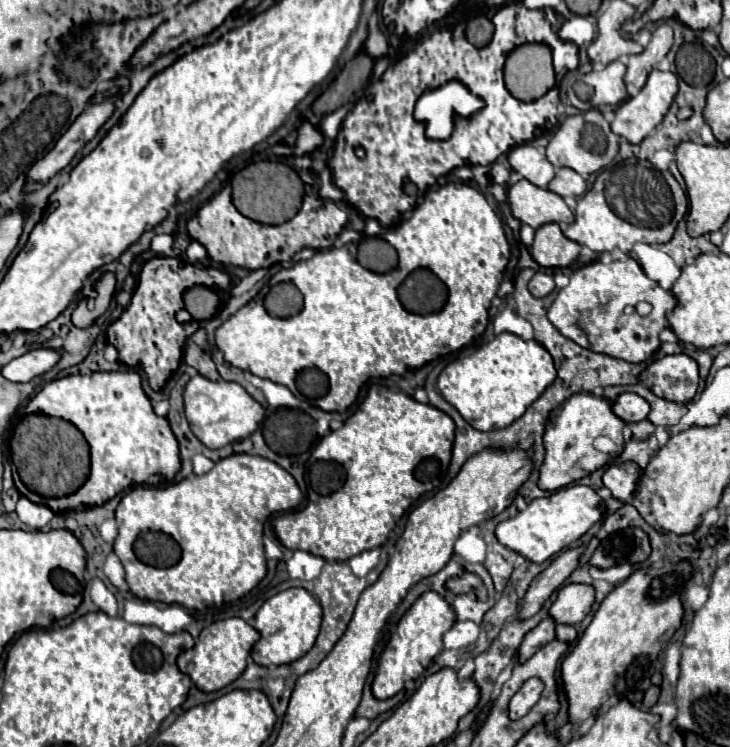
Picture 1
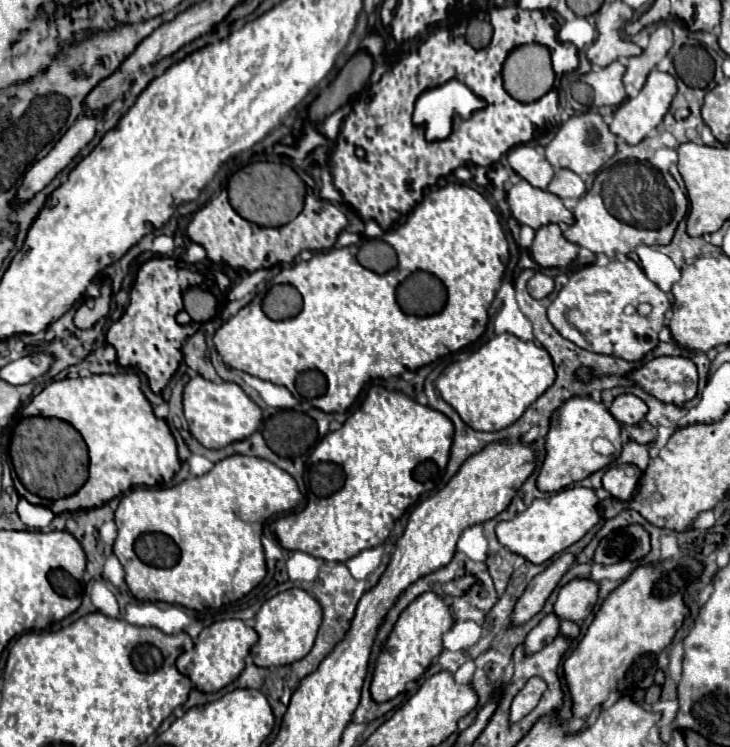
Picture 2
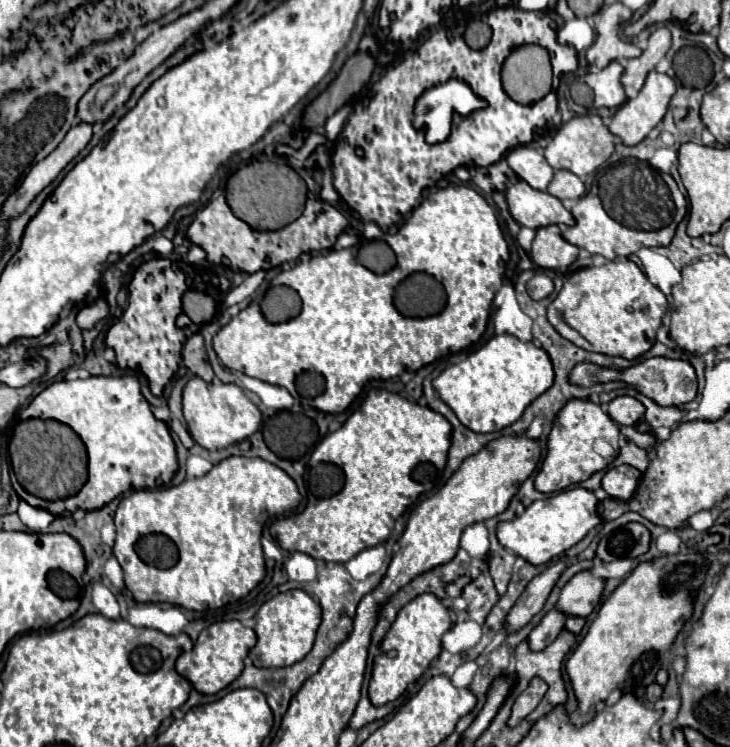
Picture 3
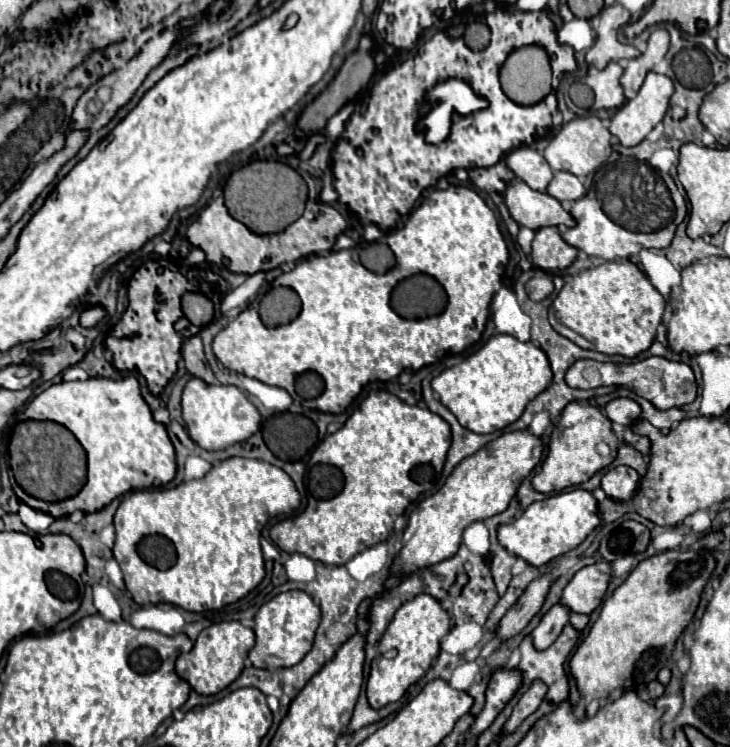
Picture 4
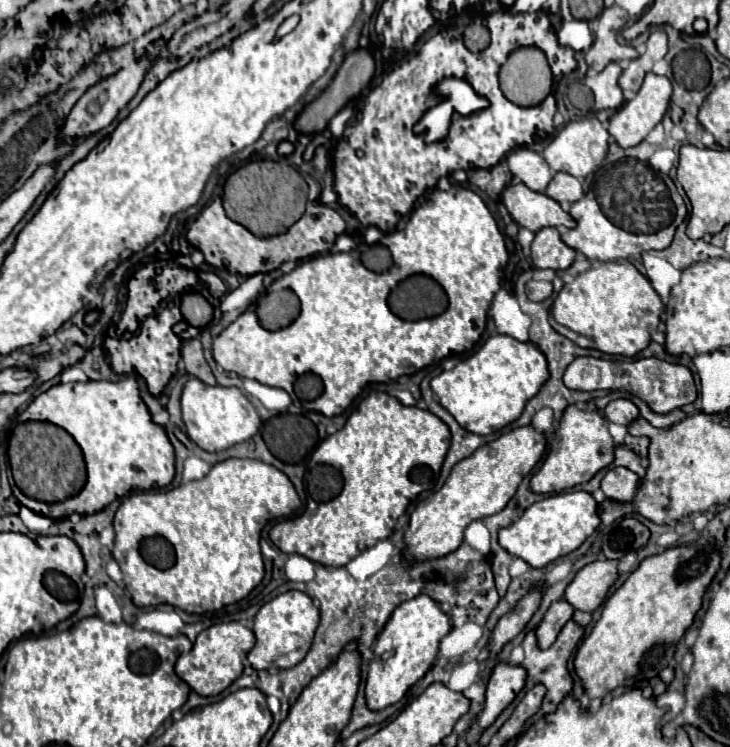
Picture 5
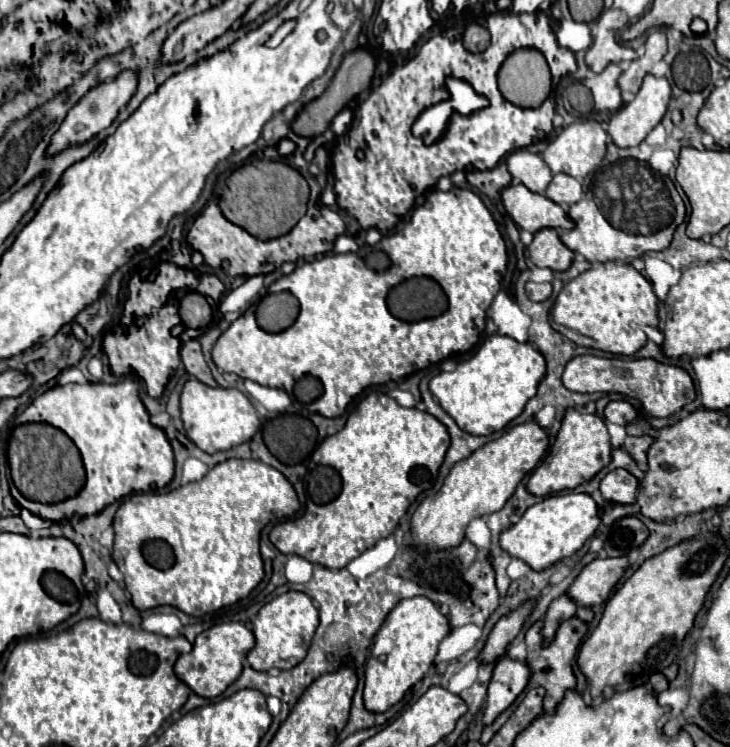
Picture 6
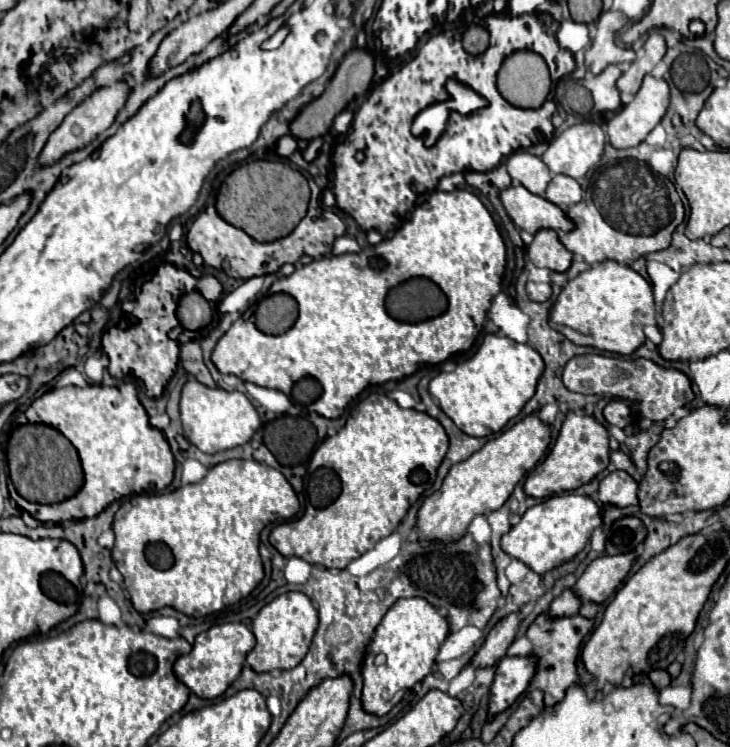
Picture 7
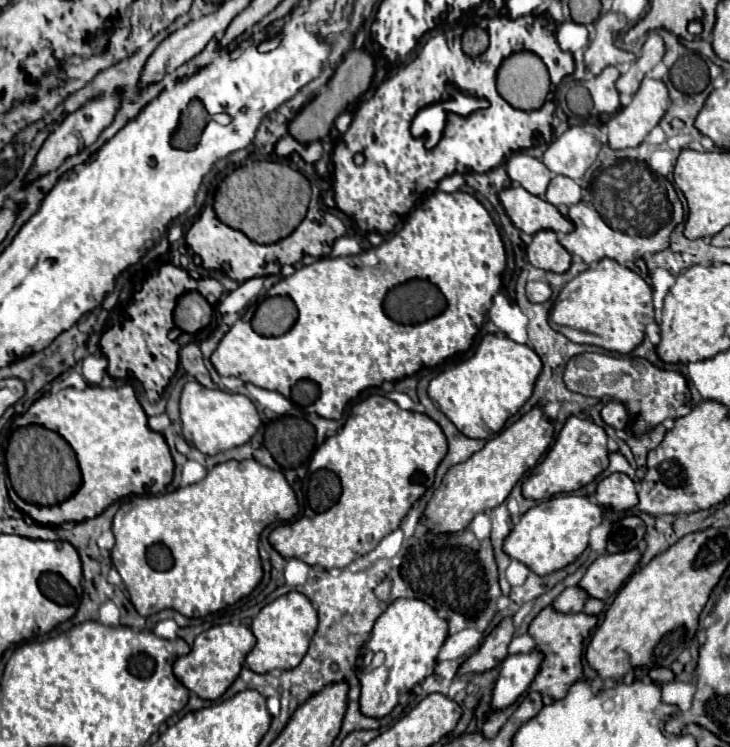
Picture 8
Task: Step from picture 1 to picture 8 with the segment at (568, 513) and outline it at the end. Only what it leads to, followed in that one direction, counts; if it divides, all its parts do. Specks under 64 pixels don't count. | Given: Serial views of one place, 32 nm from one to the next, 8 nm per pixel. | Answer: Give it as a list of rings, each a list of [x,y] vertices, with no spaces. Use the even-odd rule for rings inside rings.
[[[554,496],[534,508],[530,508],[520,522],[504,538],[504,552],[526,564],[538,576],[546,576],[572,564],[588,546],[590,530],[602,522],[602,508],[592,504],[586,496]]]

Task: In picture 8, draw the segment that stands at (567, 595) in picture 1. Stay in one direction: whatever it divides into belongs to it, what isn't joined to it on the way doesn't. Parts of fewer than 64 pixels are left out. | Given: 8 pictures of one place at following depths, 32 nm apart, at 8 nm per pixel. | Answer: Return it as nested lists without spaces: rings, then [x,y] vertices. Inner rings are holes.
[[[638,550],[620,552],[620,554],[604,554],[598,556],[578,582],[578,586],[590,596],[598,600],[610,600],[624,580],[632,574],[634,566],[640,560]]]

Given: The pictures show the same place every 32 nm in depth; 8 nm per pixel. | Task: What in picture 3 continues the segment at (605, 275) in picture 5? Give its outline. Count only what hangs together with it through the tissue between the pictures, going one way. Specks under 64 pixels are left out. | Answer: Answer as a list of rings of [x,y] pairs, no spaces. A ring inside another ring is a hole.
[[[620,256],[620,260],[606,262],[604,266],[582,268],[568,278],[556,300],[548,306],[548,320],[560,336],[584,350],[622,356],[626,360],[636,360],[654,346],[656,332],[662,326],[662,318],[668,308],[668,300],[644,276],[636,262],[628,259]],[[642,306],[650,308],[648,314],[640,312]]]

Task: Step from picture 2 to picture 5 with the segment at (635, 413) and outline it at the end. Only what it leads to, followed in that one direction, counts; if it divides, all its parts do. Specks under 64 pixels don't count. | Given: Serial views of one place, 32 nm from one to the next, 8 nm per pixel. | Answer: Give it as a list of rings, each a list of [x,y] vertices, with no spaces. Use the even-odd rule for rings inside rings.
[[[618,398],[618,400],[612,400],[606,408],[604,408],[604,414],[610,422],[616,422],[616,424],[622,424],[622,426],[630,426],[638,416],[640,416],[640,410],[636,408],[636,404],[628,398]]]

